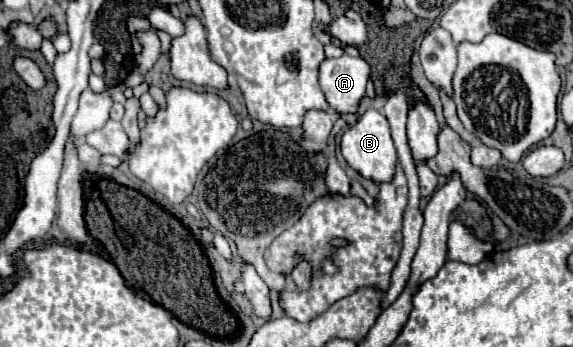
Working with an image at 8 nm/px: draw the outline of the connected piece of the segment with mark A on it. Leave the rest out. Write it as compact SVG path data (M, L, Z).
M348 54L340 58L326 58L320 64L320 88L338 114L356 114L362 98L366 96L366 84L370 78L370 66L364 58L352 58Z

